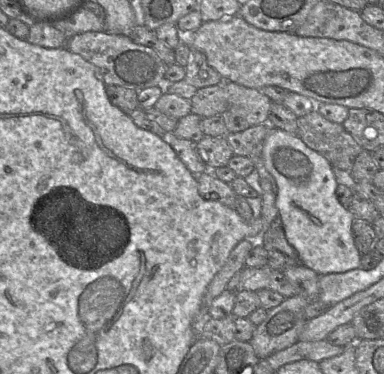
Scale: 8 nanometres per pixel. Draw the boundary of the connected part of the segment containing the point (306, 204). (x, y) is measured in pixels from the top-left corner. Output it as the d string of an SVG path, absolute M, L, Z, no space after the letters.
M271 128L262 148L262 162L273 176L276 186L276 207L289 244L298 253L301 264L318 275L344 273L361 267L361 253L357 249L352 231L355 216L338 200L336 181L330 162L305 145L297 134Z

